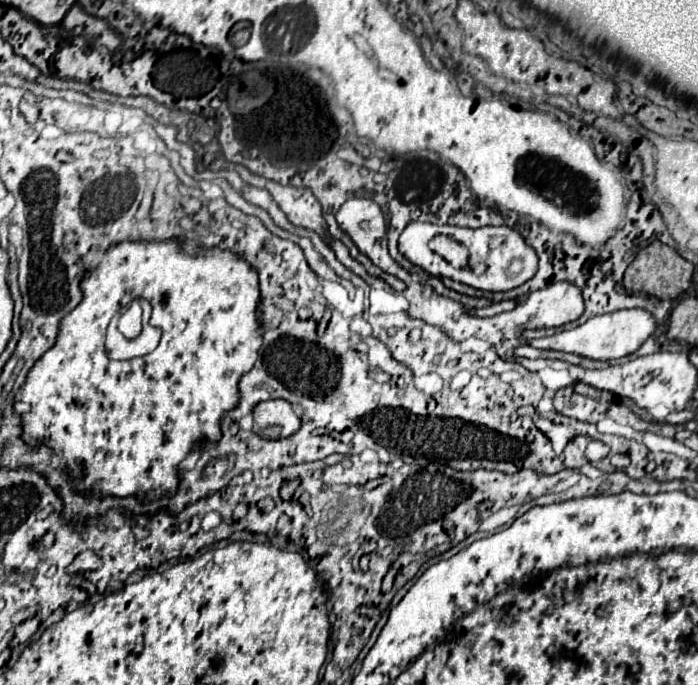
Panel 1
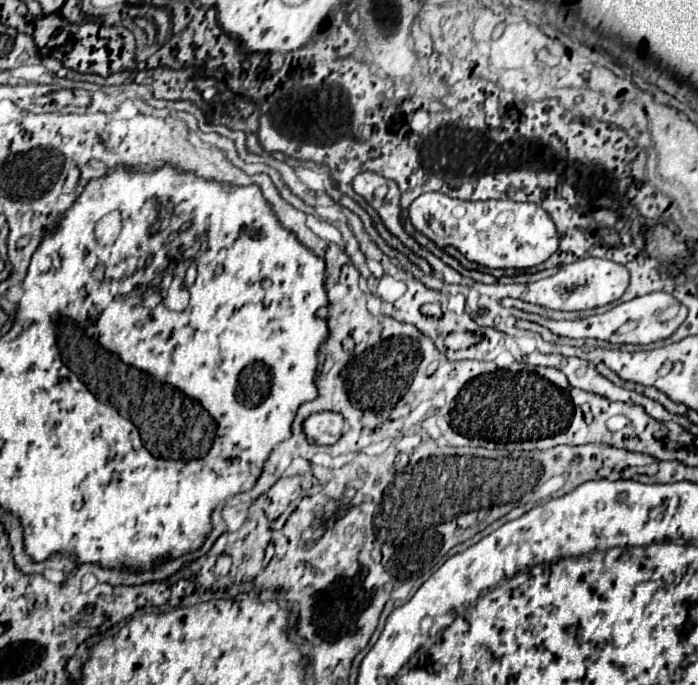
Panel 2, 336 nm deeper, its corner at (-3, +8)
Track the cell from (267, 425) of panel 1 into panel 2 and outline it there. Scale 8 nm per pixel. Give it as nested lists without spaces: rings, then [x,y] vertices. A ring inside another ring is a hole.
[[[323,411],[323,413],[313,413],[303,423],[303,429],[307,433],[307,441],[315,445],[333,445],[341,439],[343,425],[345,425],[345,419],[341,413]]]

